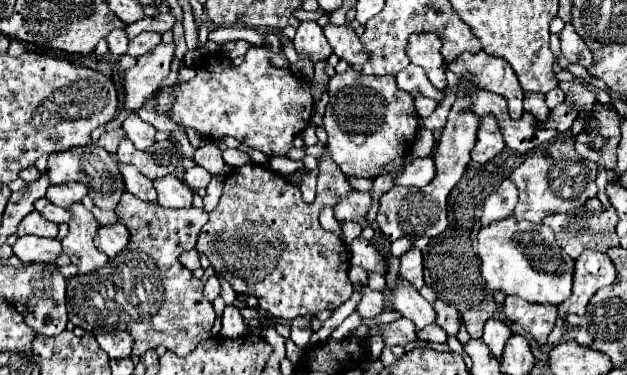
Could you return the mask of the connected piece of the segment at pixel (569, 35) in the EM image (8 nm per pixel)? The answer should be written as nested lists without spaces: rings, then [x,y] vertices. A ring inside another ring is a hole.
[[[565,25],[565,29],[559,33],[561,39],[561,55],[569,59],[569,63],[579,63],[585,69],[591,69],[593,63],[593,55],[587,49],[587,43],[583,43],[583,39],[575,33],[573,25]]]

